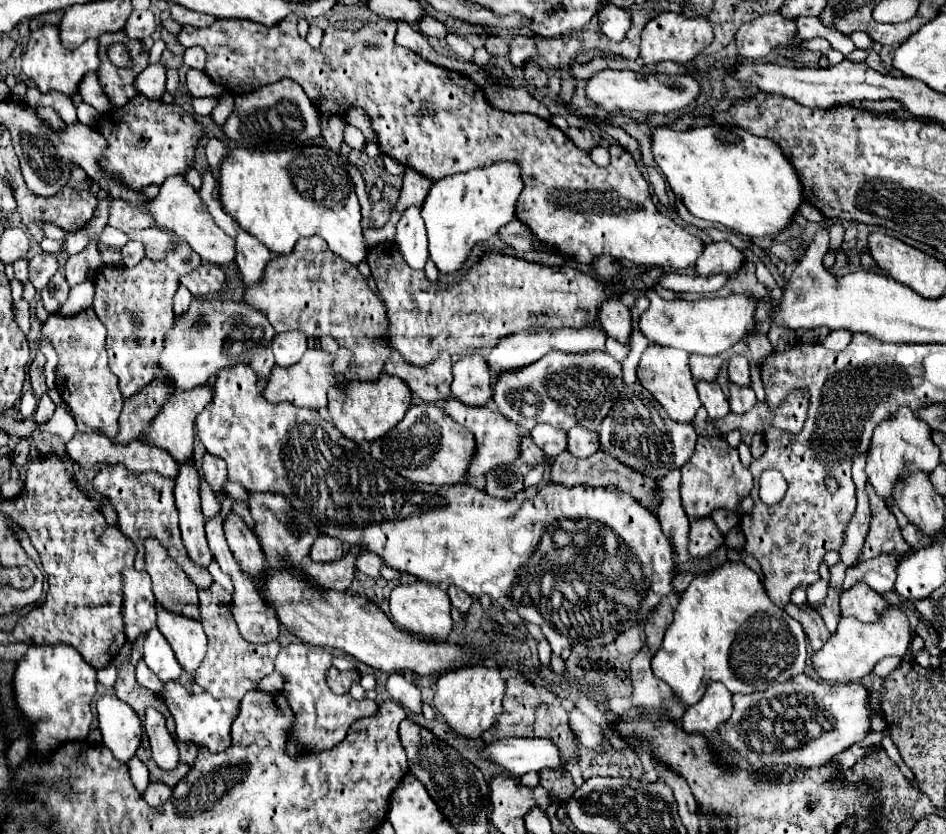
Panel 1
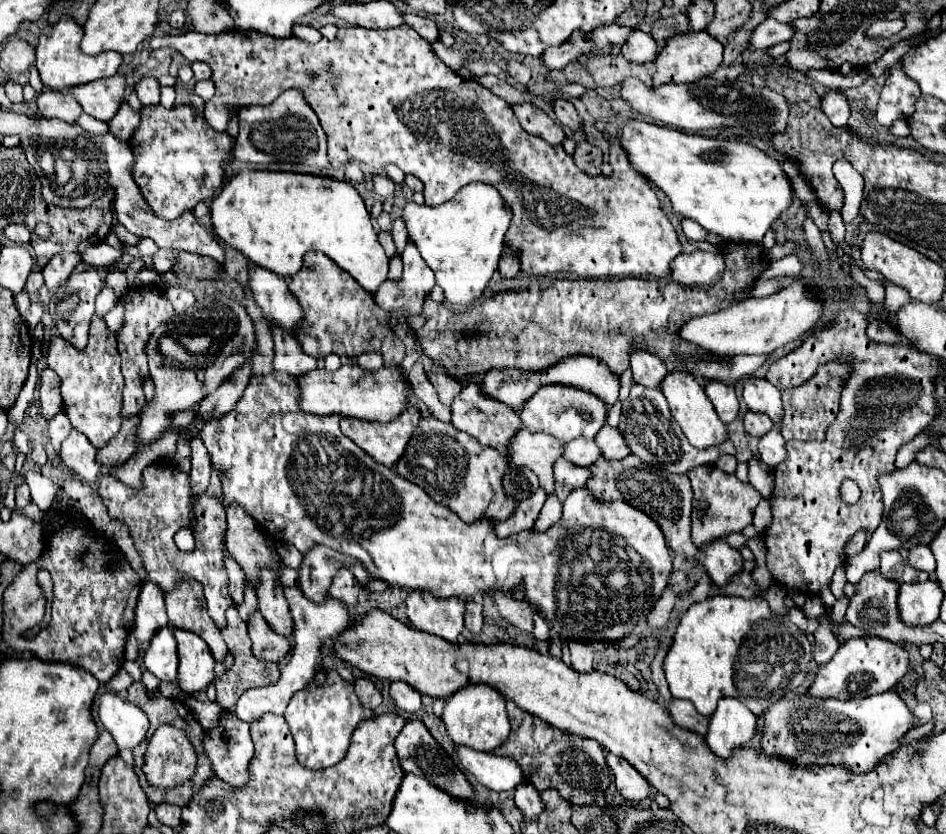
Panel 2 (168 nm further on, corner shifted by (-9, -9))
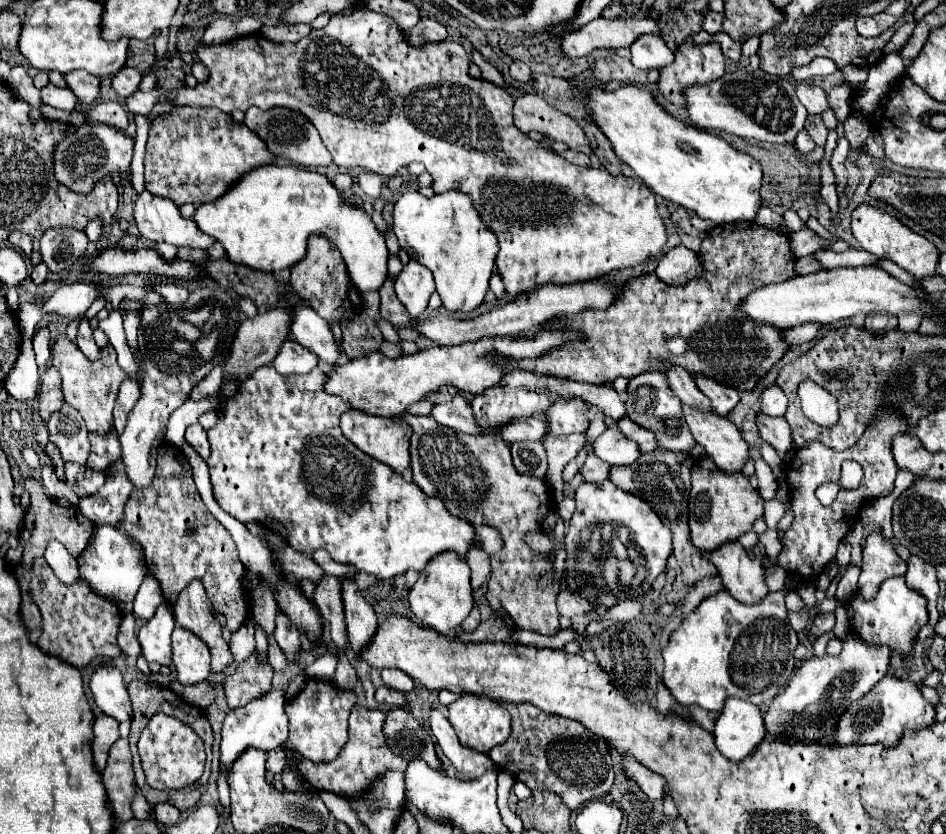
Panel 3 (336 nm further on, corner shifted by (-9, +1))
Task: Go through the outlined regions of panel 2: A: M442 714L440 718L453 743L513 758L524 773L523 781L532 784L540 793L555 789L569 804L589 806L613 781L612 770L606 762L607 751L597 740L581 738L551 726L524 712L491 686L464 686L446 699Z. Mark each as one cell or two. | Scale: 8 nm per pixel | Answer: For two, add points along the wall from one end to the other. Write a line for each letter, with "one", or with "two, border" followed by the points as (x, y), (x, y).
A: two, border (506, 700), (505, 708), (509, 721), (508, 737), (494, 752)

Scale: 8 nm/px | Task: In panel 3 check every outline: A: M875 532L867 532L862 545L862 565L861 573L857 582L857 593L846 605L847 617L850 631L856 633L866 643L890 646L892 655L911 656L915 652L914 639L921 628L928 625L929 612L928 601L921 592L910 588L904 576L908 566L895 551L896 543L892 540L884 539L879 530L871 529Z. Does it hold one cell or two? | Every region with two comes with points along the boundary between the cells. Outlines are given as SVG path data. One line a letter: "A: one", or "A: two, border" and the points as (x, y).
A: two, border (903, 575), (887, 578), (879, 586), (875, 597), (870, 600), (857, 594)

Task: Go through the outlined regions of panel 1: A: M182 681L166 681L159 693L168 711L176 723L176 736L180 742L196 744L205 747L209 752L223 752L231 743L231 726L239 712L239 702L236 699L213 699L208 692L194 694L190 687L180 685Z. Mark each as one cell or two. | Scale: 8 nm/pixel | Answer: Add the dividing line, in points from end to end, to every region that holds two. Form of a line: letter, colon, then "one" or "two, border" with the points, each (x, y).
A: one

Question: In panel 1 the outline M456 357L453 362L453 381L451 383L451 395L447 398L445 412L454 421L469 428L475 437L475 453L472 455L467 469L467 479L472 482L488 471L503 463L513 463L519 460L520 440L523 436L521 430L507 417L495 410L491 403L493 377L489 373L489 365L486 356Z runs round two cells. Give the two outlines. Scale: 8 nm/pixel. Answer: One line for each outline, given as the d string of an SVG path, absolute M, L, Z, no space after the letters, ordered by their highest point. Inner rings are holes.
M486 356L456 357L453 362L451 395L466 405L483 406L491 403L493 377Z
M447 398L445 412L457 423L469 428L475 437L475 453L472 455L466 473L468 481L472 482L483 475L486 476L486 473L496 468L497 465L519 460L520 440L523 433L516 424L495 410L492 403L483 406L472 406L457 401L456 398Z

